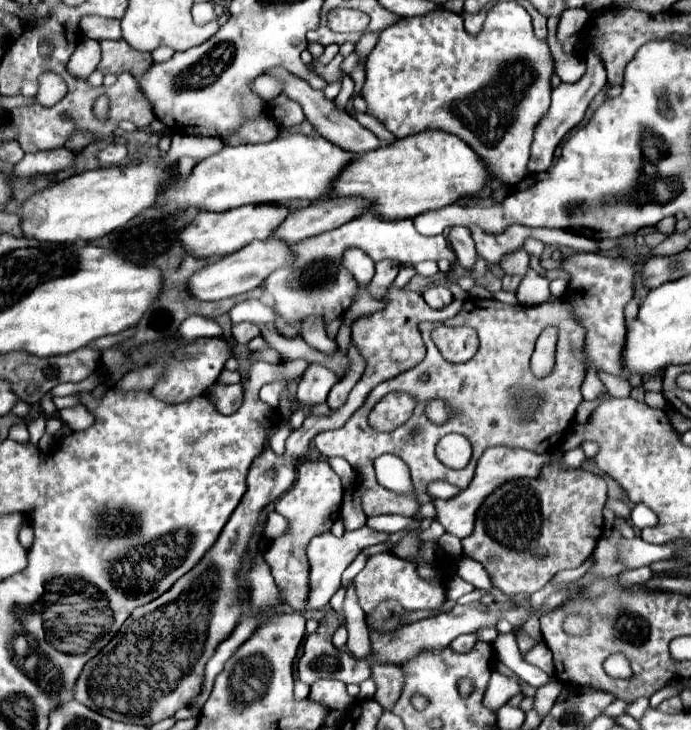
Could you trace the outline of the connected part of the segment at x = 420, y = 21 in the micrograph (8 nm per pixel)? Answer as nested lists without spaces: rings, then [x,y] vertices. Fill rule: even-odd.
[[[521,5],[507,7],[507,21],[489,23],[489,35],[469,35],[461,15],[437,9],[425,17],[401,19],[379,35],[375,49],[365,61],[365,85],[361,95],[367,101],[367,115],[383,123],[383,127],[397,139],[425,129],[453,133],[485,159],[493,181],[515,185],[527,175],[533,131],[551,105],[553,69],[555,61],[549,45],[533,35],[529,13]]]

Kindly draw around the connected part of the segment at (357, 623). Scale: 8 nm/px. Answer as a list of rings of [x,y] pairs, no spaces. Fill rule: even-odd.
[[[349,581],[347,585],[347,597],[345,597],[345,619],[347,619],[347,629],[349,629],[349,641],[347,647],[349,651],[357,657],[357,659],[369,659],[371,657],[371,643],[369,643],[369,629],[365,627],[365,613],[361,611],[359,603],[357,603],[357,593],[353,587],[353,581]]]

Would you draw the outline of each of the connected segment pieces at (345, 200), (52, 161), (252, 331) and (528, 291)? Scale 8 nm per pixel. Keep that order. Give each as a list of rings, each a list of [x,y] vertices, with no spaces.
[[[335,197],[327,201],[315,201],[303,209],[293,211],[273,233],[273,237],[287,243],[299,243],[301,239],[315,237],[345,225],[347,221],[363,215],[369,205],[371,203],[361,197]]]
[[[67,147],[51,149],[51,151],[37,151],[37,153],[25,153],[23,161],[15,165],[17,175],[37,175],[37,173],[55,173],[69,165],[73,165],[75,153]]]
[[[239,323],[239,325],[233,325],[233,337],[235,337],[237,343],[247,345],[257,335],[259,335],[259,327],[255,323]]]
[[[529,269],[527,277],[521,281],[517,299],[521,305],[539,305],[543,301],[549,301],[551,289],[549,289],[549,279],[541,277],[537,271]]]

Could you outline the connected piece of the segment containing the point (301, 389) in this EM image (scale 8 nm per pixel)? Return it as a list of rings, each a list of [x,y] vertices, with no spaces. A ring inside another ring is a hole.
[[[309,365],[297,387],[297,401],[307,407],[325,403],[335,383],[337,383],[337,375],[333,371],[321,365]]]

